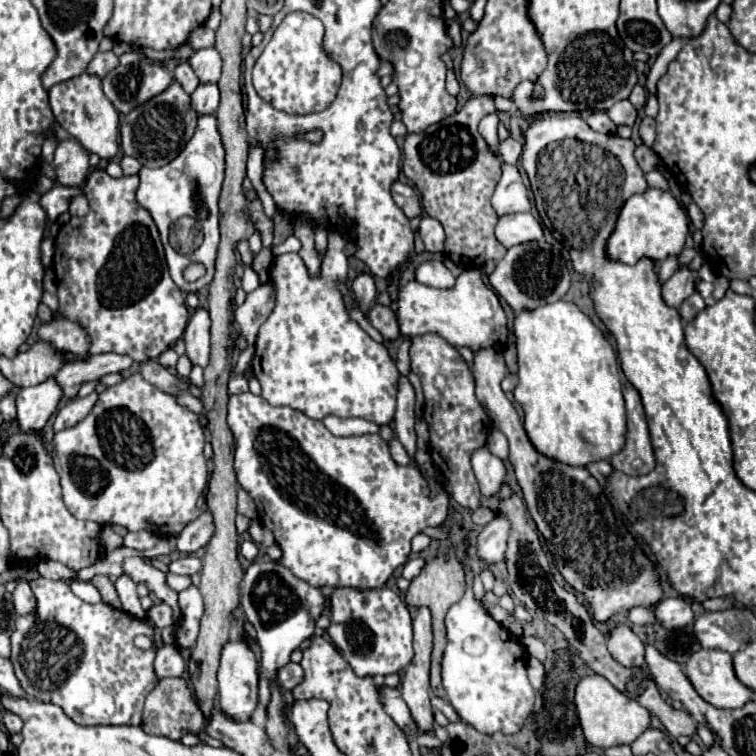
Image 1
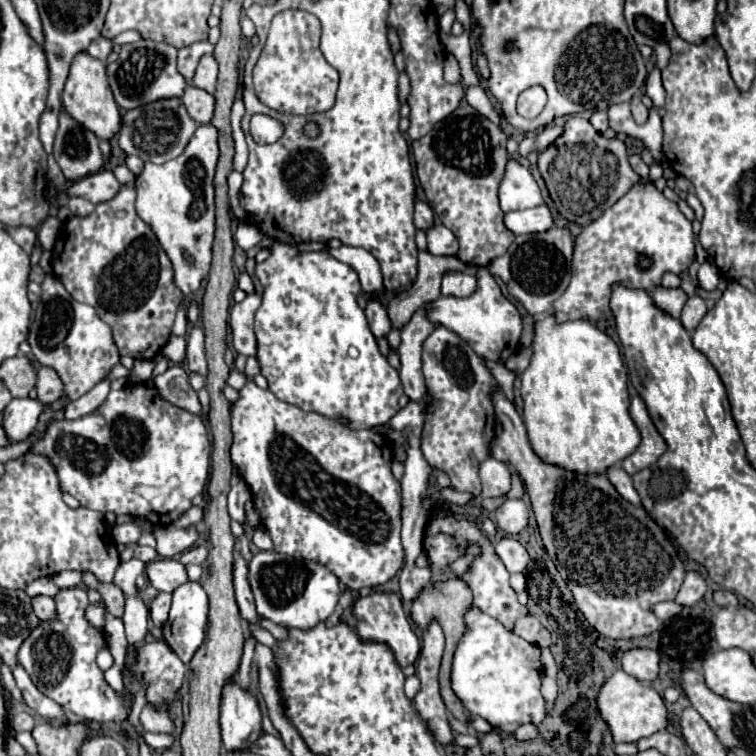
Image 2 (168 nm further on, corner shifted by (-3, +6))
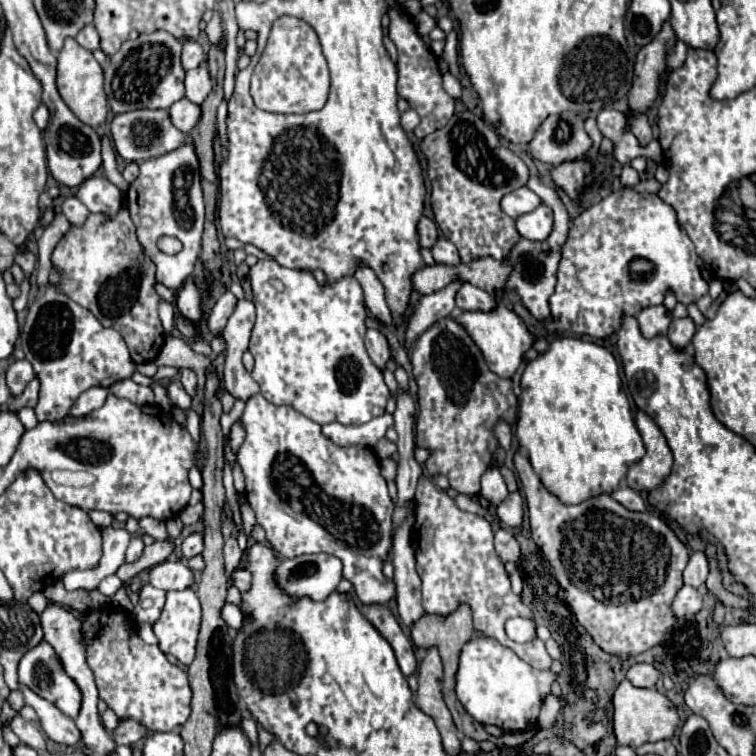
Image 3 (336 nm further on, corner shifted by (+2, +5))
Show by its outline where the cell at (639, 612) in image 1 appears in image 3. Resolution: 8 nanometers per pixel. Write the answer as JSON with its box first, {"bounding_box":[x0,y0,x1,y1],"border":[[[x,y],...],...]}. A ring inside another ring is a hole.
{"bounding_box":[672,585,702,619],"border":[[[684,585],[678,595],[674,597],[674,603],[672,603],[672,611],[674,611],[674,617],[678,619],[688,619],[692,617],[694,613],[698,613],[702,609],[702,595],[690,587],[690,585]]]}

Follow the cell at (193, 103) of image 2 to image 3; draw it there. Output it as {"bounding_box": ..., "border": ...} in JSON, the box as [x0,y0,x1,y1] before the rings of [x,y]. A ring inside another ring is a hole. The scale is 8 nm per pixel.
{"bounding_box":[170,97,202,133],"border":[[[182,97],[170,107],[170,119],[182,133],[190,133],[194,129],[194,123],[198,123],[200,117],[202,117],[200,105],[190,103],[186,97]]]}

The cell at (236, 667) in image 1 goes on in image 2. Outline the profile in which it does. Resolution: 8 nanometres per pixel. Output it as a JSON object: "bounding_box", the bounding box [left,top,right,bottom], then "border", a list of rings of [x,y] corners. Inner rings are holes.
{"bounding_box":[220,682,261,752],"border":[[[231,682],[223,690],[220,706],[223,748],[227,752],[247,750],[261,736],[261,710],[249,690]]]}

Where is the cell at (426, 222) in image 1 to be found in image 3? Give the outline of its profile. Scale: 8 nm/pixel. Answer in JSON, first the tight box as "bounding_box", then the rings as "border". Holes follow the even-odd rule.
{"bounding_box":[432,237,460,265],"border":[[[440,237],[434,247],[432,247],[432,255],[434,255],[434,261],[436,263],[446,263],[446,265],[456,265],[460,263],[460,257],[458,257],[458,251],[454,247],[454,243],[450,243],[448,239]]]}

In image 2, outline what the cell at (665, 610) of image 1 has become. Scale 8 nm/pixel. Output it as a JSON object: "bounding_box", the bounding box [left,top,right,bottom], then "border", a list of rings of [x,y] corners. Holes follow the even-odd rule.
{"bounding_box":[675,572,707,608],"border":[[[687,572],[685,582],[683,582],[683,586],[681,586],[675,602],[679,602],[679,604],[685,606],[685,608],[691,608],[697,600],[703,598],[705,590],[707,590],[705,578],[703,578],[699,572]]]}

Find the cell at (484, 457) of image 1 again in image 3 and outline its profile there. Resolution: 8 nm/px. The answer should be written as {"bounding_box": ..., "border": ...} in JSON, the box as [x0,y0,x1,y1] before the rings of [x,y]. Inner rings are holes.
{"bounding_box":[480,465,508,505],"border":[[[496,465],[488,467],[486,473],[482,475],[482,491],[480,491],[480,495],[484,499],[488,499],[492,505],[498,505],[502,499],[506,499],[508,489],[506,489],[504,477],[500,475]]]}

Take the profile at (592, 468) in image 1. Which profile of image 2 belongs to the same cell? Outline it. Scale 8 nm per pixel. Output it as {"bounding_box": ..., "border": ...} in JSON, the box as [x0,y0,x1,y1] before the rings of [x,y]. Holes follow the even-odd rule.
{"bounding_box":[607,468,641,506],"border":[[[611,468],[611,470],[607,470],[607,478],[609,478],[609,482],[615,486],[615,490],[627,500],[627,502],[631,502],[631,504],[635,504],[635,506],[639,506],[641,504],[641,500],[639,500],[639,494],[637,494],[637,490],[633,488],[633,480],[631,480],[631,476],[623,470],[623,468]]]}

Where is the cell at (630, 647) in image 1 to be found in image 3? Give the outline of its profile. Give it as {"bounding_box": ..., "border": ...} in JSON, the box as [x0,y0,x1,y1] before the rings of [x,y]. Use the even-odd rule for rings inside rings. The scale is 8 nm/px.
{"bounding_box":[626,663,660,687],"border":[[[634,663],[628,673],[626,673],[628,681],[634,685],[634,687],[654,687],[660,673],[654,665],[650,663]]]}

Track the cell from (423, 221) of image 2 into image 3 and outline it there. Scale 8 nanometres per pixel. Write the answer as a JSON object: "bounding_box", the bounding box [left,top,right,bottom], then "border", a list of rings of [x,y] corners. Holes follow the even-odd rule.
{"bounding_box":[418,217,438,249],"border":[[[420,217],[420,221],[418,221],[418,235],[420,235],[420,245],[430,249],[436,243],[436,239],[438,239],[436,223],[432,219],[428,219],[428,217]]]}

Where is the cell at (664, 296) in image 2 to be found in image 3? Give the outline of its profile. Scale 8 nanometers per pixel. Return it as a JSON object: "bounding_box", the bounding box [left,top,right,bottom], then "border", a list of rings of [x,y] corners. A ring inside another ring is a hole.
{"bounding_box":[638,305,672,337],"border":[[[664,305],[646,307],[638,315],[638,323],[640,323],[640,329],[642,329],[644,337],[656,337],[656,335],[666,333],[670,321],[672,321],[670,311]]]}

